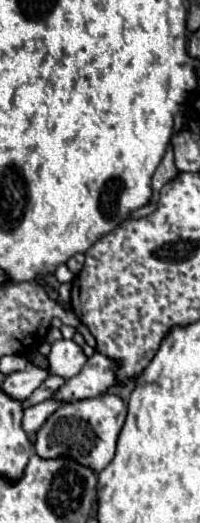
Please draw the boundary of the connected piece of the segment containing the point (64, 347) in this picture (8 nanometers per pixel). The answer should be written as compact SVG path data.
M61 339L61 341L55 341L51 347L49 373L59 375L63 379L71 379L83 369L85 361L87 361L87 357L75 341Z

